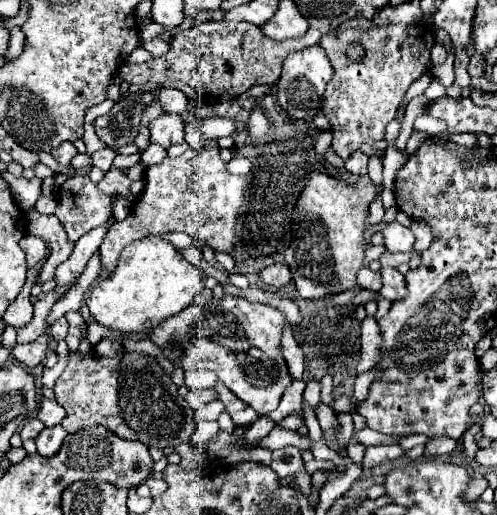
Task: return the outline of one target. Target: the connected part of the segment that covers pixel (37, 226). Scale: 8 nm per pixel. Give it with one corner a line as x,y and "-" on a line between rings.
37,210
27,214
25,230
29,234
41,236
43,242
51,248
51,254
49,254
49,258
43,264
41,274
39,274
39,282
47,282
47,280
51,280
55,276
55,268
61,262
67,260
67,256
73,250
73,244
69,244
67,236
65,236
65,230
61,228
61,222
55,216
43,216

